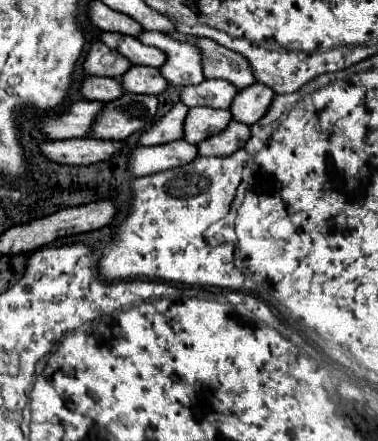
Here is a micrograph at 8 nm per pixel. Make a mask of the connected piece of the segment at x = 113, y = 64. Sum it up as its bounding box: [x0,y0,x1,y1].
[82,41,130,77]

